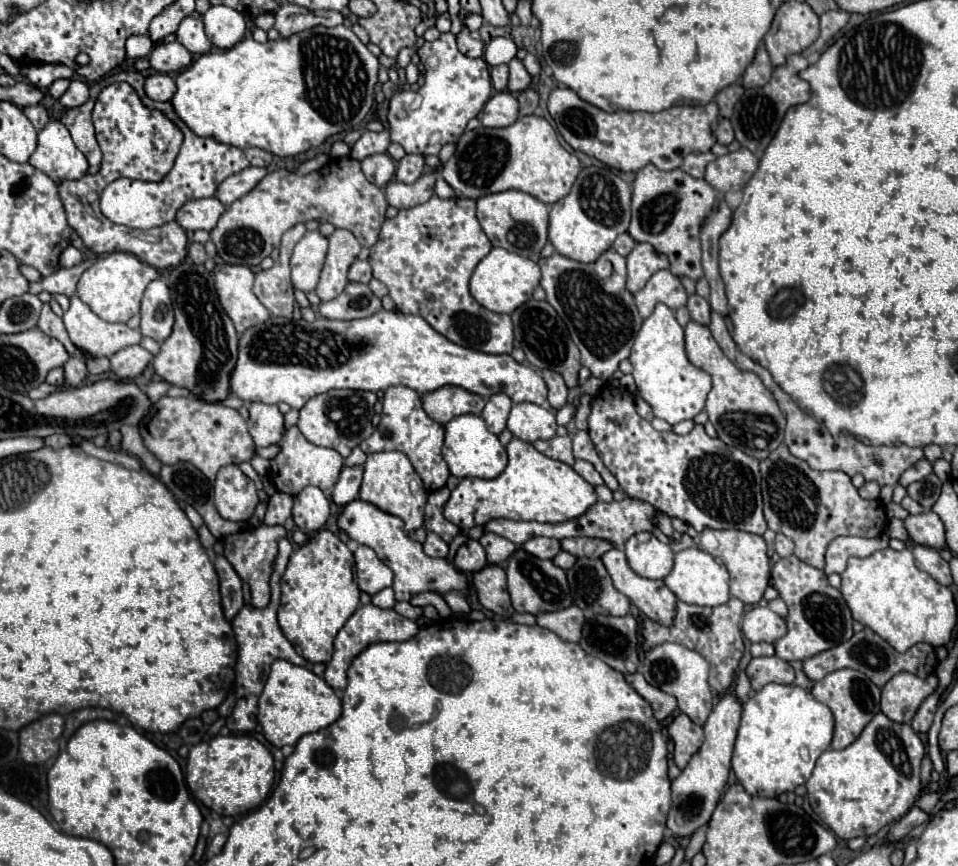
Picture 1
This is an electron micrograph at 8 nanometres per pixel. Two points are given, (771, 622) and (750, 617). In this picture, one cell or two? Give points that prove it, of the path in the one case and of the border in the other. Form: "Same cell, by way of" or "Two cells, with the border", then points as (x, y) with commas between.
Same cell, by way of (764, 615)

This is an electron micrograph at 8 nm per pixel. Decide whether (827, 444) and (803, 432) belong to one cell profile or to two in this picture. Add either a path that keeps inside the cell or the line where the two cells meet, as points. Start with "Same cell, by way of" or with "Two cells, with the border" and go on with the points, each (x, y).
Same cell, by way of (815, 442)

